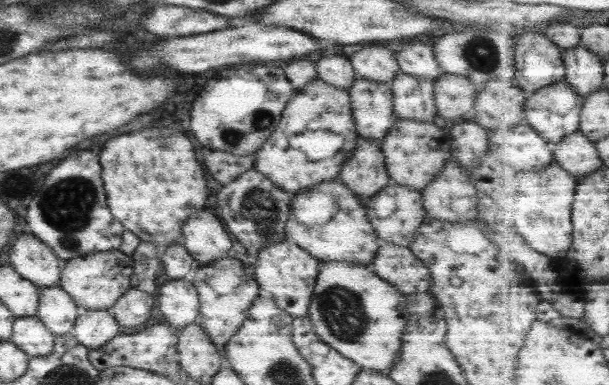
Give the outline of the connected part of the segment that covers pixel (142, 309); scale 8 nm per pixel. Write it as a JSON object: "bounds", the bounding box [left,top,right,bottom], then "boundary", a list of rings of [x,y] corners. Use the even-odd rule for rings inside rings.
{"bounds":[107,289,155,331],"boundary":[[[129,289],[124,295],[118,298],[118,301],[107,311],[114,315],[118,324],[122,326],[122,331],[132,331],[132,326],[141,326],[150,318],[152,312],[150,311],[155,304],[154,294],[150,295],[138,289]]]}

